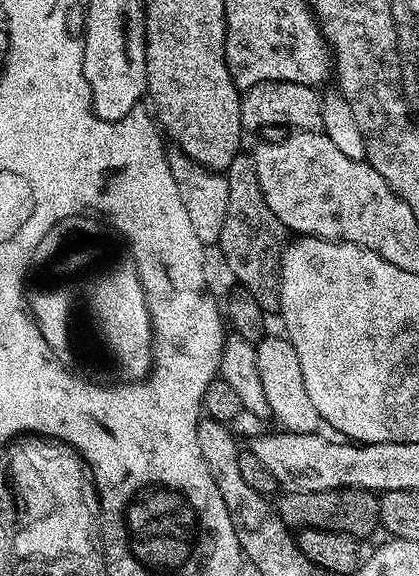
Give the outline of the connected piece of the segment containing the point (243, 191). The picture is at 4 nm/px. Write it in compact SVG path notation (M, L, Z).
M239 153L236 160L232 160L229 170L225 171L226 179L230 185L228 196L228 212L224 216L224 228L220 228L217 249L222 249L222 258L226 261L228 269L234 273L234 278L241 289L252 292L263 310L267 312L277 311L278 308L278 268L282 260L282 251L288 245L288 231L286 225L268 208L264 200L264 192L260 192L260 182L256 180L256 168L254 159L249 153Z

